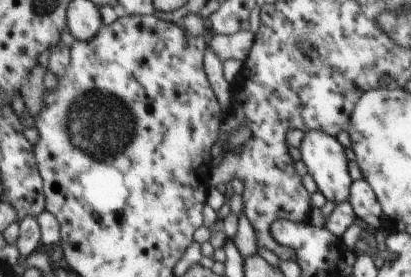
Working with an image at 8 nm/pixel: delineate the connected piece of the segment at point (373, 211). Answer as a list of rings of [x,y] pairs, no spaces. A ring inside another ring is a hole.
[[[364,178],[352,181],[352,183],[351,197],[348,198],[352,211],[354,211],[357,219],[364,221],[366,225],[370,225],[370,227],[377,230],[383,225],[385,220],[382,207],[375,192]]]

